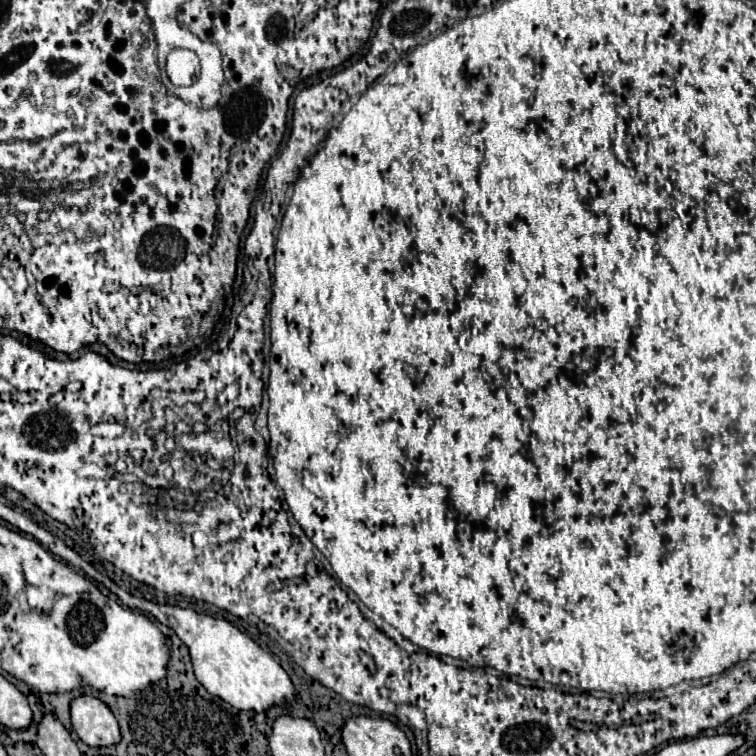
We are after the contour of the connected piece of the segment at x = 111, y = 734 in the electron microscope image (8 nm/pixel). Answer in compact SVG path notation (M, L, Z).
M80 694L70 702L72 726L88 746L110 746L120 742L120 728L112 710L92 694Z

